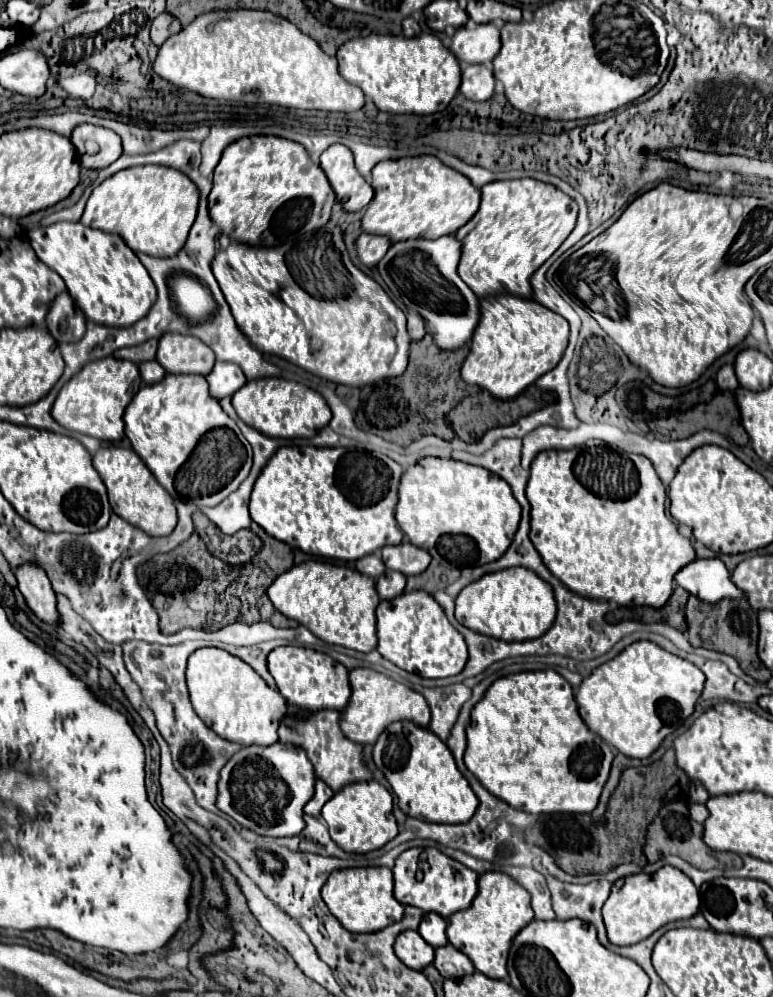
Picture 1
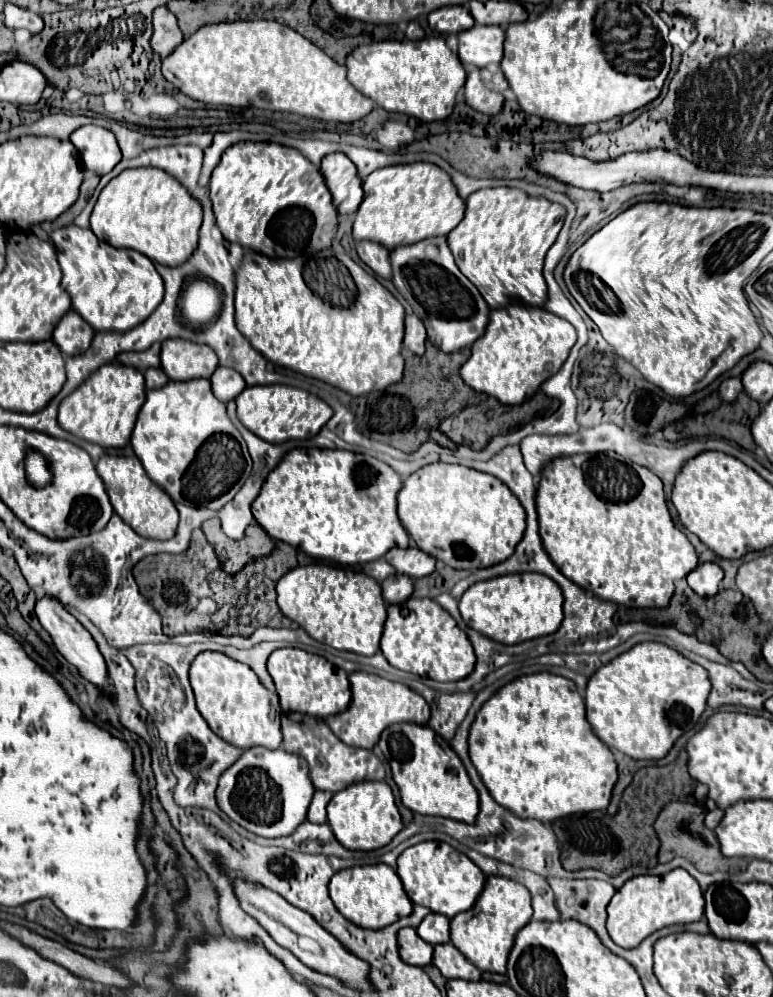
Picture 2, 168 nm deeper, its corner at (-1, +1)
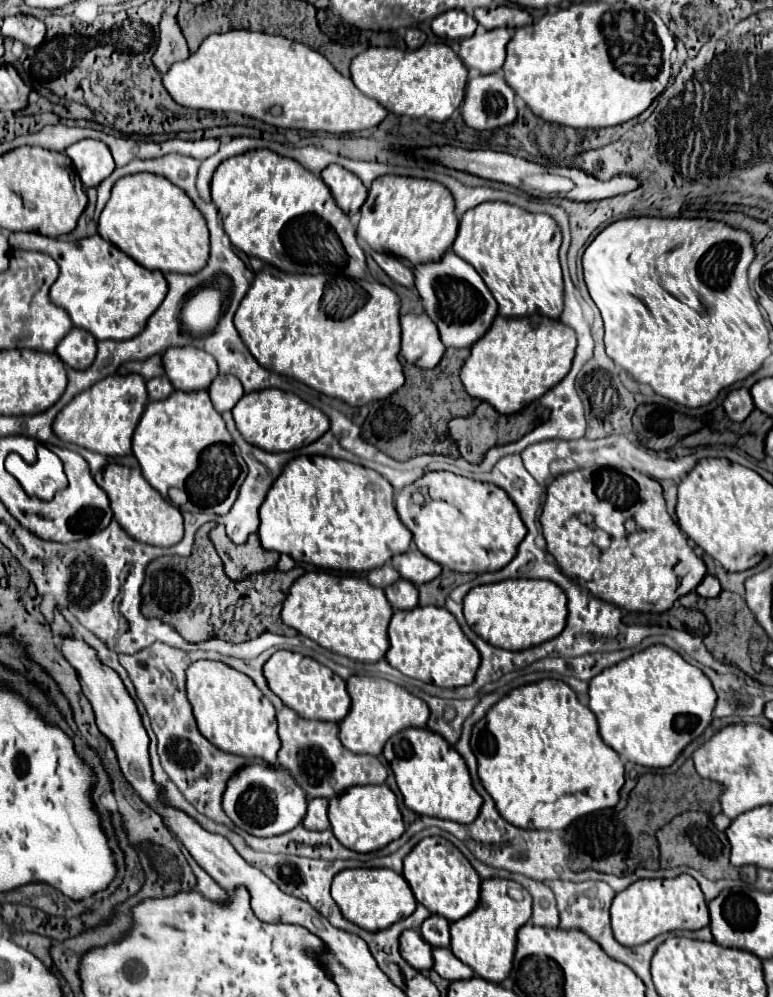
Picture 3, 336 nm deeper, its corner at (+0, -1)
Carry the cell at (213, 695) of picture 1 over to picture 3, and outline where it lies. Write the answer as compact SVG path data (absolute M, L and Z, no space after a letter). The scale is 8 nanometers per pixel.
M196 661L186 669L186 697L192 705L198 729L212 745L232 755L260 757L268 765L276 763L280 749L276 709L248 675L220 661Z

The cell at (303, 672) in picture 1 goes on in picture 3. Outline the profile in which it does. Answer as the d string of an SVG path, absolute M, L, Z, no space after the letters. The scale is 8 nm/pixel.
M276 651L264 663L264 677L272 693L276 693L282 703L294 709L300 717L316 719L316 721L342 721L350 711L350 695L346 691L346 681L342 677L334 677L334 673L320 665L318 661L304 657L292 651Z

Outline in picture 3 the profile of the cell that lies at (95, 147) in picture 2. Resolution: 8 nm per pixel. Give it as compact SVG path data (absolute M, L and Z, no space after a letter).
M82 139L66 149L84 187L98 187L112 171L114 159L110 149L96 139Z

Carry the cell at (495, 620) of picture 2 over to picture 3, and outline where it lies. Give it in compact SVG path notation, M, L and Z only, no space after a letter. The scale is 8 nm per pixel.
M506 579L490 585L478 585L464 597L464 617L468 627L486 643L506 649L522 651L558 637L566 627L568 599L564 591L544 579Z

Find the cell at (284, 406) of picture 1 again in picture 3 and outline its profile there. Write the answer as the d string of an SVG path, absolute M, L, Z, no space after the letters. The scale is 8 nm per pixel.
M264 389L264 391L246 393L232 409L232 415L234 415L236 429L248 443L272 453L300 449L306 439L310 445L330 429L330 419L320 409L308 405L298 395L284 393L280 389Z

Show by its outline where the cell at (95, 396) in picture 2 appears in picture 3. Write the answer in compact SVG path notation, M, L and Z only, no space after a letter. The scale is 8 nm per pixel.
M112 375L94 383L84 393L76 395L54 421L54 433L66 441L86 447L106 457L124 457L132 453L132 433L148 403L146 383L140 375Z

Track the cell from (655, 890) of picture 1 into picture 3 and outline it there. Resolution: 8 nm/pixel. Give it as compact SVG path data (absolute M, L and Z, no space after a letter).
M680 875L676 879L640 879L628 889L618 893L612 901L612 931L614 937L626 945L642 945L660 933L676 929L702 929L710 923L708 905L700 891L700 885L690 875Z

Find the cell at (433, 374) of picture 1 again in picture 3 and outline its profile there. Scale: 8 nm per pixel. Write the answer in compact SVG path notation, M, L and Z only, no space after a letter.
M448 349L444 359L434 369L420 369L402 359L406 383L392 397L372 403L370 415L362 427L364 441L396 461L408 461L422 453L448 455L448 447L456 447L456 443L448 443L448 421L456 417L468 417L480 405L478 399L464 391L458 377L468 355L470 349Z

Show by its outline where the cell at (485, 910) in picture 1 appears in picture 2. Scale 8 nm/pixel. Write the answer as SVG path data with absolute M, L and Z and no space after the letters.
M487 877L485 889L475 905L451 919L451 941L481 971L505 973L515 935L531 919L531 913L531 897L521 883L509 877Z

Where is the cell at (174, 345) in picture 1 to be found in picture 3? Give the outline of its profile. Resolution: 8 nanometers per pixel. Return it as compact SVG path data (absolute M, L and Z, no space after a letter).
M170 347L164 353L164 371L176 391L208 389L218 375L212 355L196 347Z

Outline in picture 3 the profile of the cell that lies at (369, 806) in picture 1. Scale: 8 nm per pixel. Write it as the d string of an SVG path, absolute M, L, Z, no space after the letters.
M386 785L350 787L348 791L330 799L328 817L330 817L336 839L344 847L352 851L360 851L360 853L378 851L404 833L404 821L396 803L396 795Z

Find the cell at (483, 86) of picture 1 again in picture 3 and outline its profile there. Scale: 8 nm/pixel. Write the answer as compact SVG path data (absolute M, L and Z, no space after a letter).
M468 69L468 82L466 87L466 99L464 99L464 123L470 129L476 131L492 131L498 127L512 125L518 117L518 107L514 103L514 91L504 79L503 69L498 73L478 73L474 69Z

